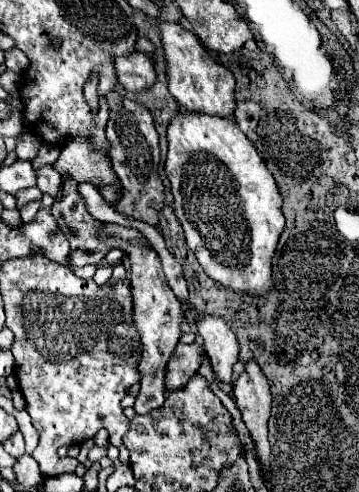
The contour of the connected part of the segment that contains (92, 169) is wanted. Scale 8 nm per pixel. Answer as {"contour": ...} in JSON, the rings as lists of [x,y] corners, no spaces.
{"contour":[[[69,138],[69,142],[63,144],[59,160],[53,166],[63,176],[71,174],[71,178],[77,178],[77,182],[93,182],[95,186],[107,186],[118,182],[117,190],[121,192],[113,207],[122,199],[122,186],[115,172],[111,170],[109,158],[101,158],[101,154],[97,154],[97,150],[93,150],[93,146],[85,142],[85,138]]]}

